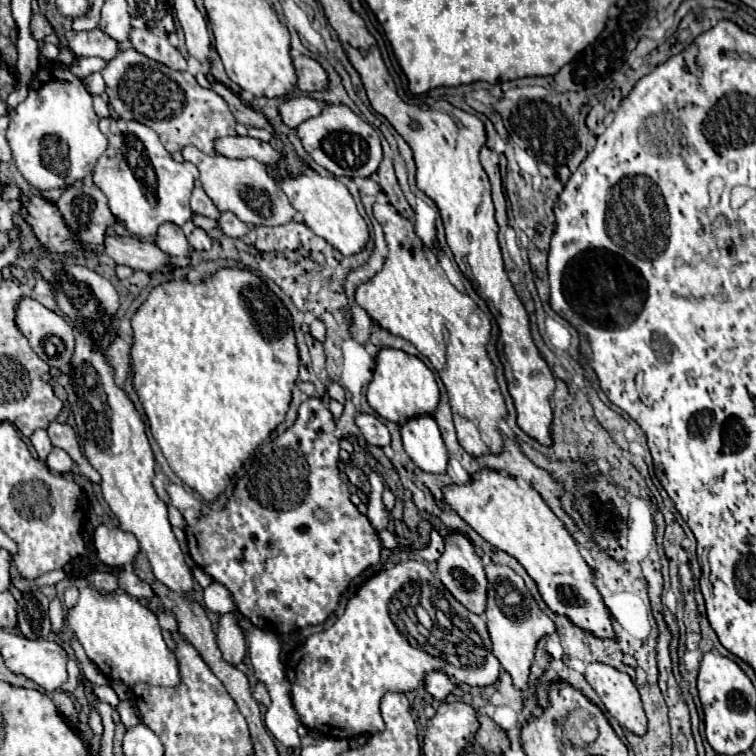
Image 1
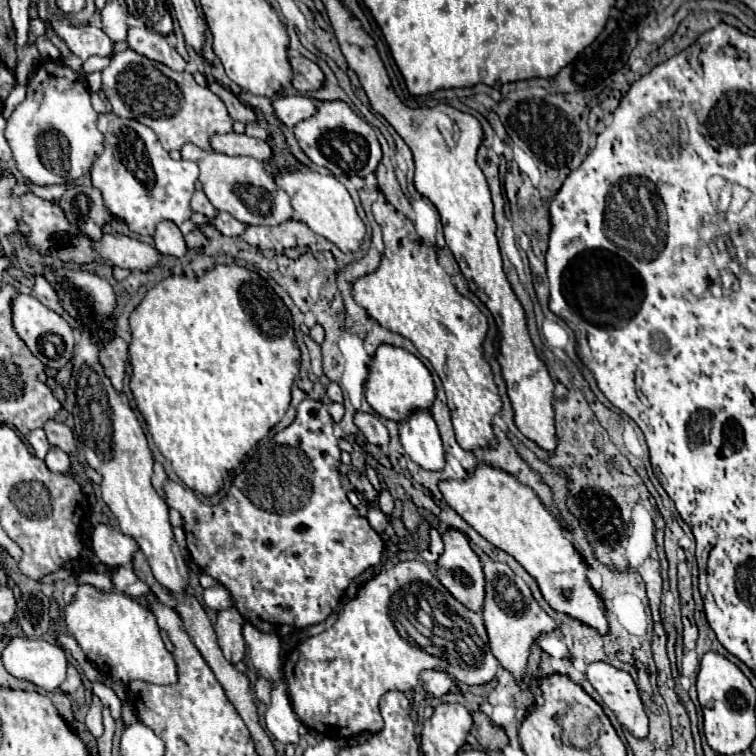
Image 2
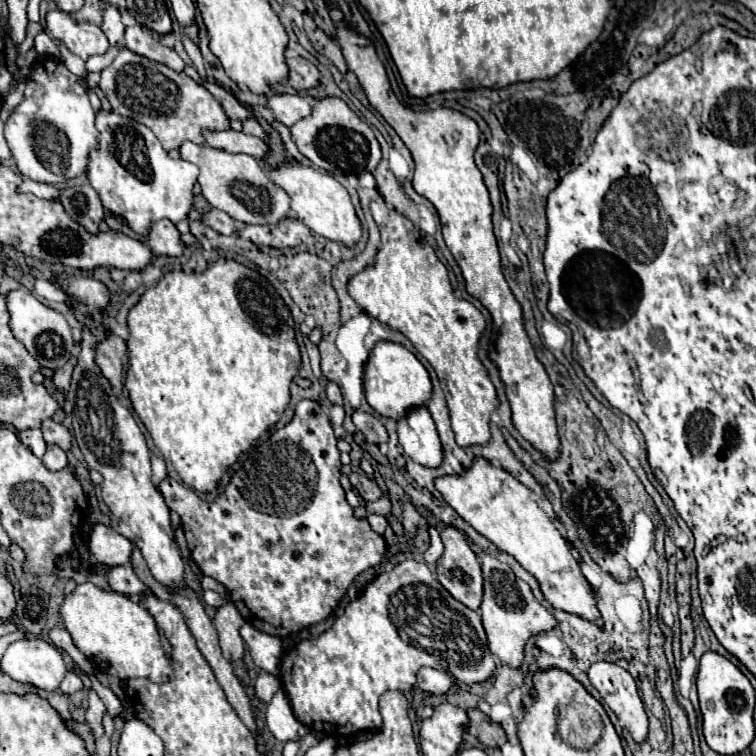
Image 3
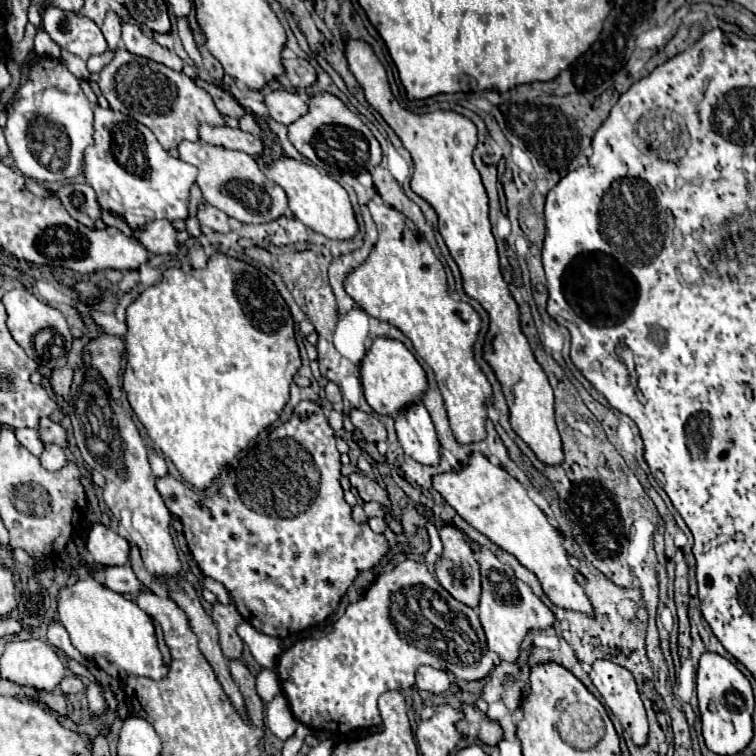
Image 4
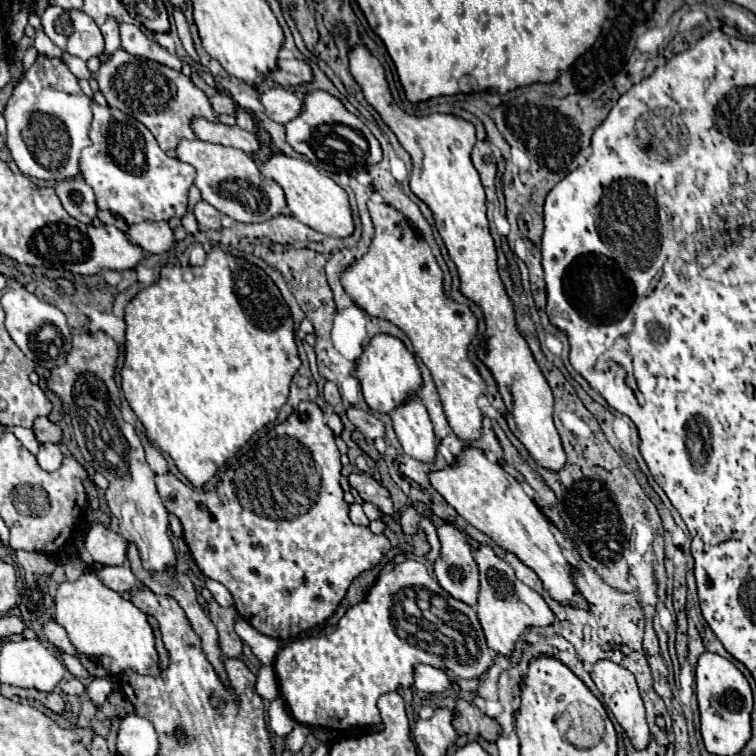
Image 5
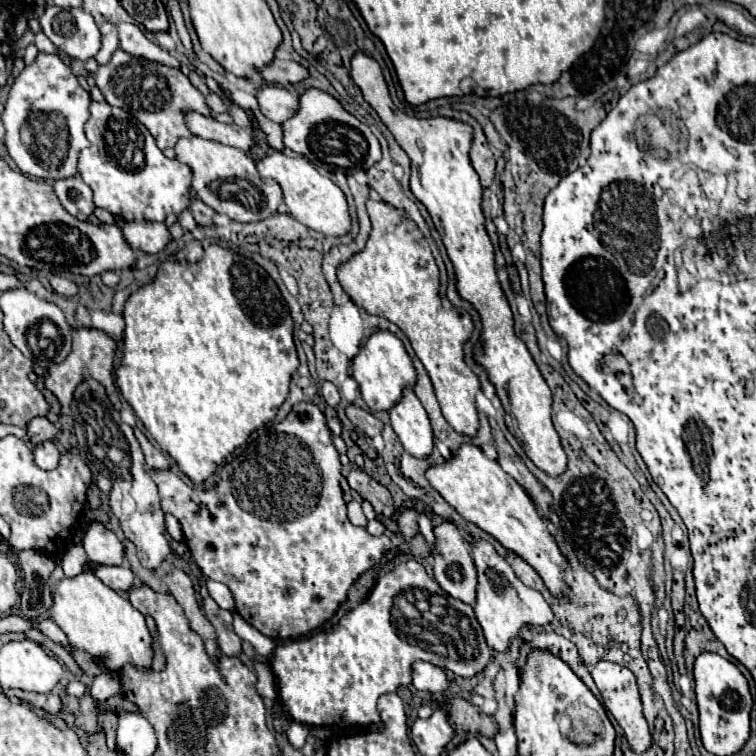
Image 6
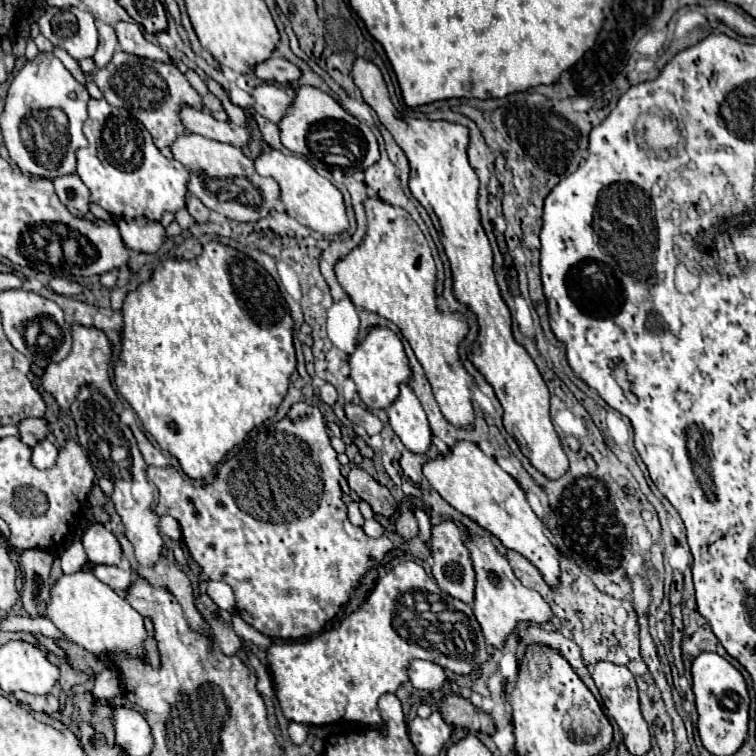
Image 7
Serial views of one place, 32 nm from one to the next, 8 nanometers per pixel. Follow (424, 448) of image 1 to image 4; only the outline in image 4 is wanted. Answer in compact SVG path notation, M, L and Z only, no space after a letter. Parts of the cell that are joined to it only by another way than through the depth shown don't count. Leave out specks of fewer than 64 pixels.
M412 402L394 416L398 440L408 456L420 464L438 464L440 442L428 410L422 402Z

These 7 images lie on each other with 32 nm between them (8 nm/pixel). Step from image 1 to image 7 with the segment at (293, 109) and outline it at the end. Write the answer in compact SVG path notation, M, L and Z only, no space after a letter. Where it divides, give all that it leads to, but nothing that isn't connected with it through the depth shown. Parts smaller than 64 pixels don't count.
M268 82L254 86L250 96L254 98L254 110L272 122L276 122L276 120L280 120L280 116L284 116L284 108L292 100L292 94L288 90L268 84Z

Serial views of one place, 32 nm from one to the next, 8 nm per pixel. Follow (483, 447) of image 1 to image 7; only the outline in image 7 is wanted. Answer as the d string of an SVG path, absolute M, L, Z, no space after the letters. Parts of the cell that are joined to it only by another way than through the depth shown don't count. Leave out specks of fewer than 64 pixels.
M366 198L364 210L366 210L366 222L368 222L366 234L358 246L354 246L344 258L340 258L336 262L336 266L334 266L336 278L354 306L376 312L400 328L402 336L410 342L418 362L424 368L424 374L432 386L434 398L436 398L444 418L458 428L470 428L474 424L472 392L470 392L470 386L474 382L466 374L462 364L458 362L458 342L468 334L468 324L466 324L464 316L458 312L454 312L450 316L444 316L438 312L436 294L434 294L436 266L434 266L432 254L430 254L430 246L428 246L422 230L418 228L418 224L412 220L412 216L404 208L392 206L380 198Z

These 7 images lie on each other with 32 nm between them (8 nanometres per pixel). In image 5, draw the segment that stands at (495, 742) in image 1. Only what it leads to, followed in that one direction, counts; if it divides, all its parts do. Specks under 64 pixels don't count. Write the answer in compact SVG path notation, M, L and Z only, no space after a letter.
M456 700L452 726L464 734L482 736L486 740L496 740L500 734L500 724L466 700Z

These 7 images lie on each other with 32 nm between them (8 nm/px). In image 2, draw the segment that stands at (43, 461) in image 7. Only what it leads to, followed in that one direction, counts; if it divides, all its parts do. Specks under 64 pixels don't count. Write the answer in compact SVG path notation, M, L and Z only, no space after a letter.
M52 446L44 458L46 466L52 470L52 472L68 472L70 470L70 458L64 450Z

